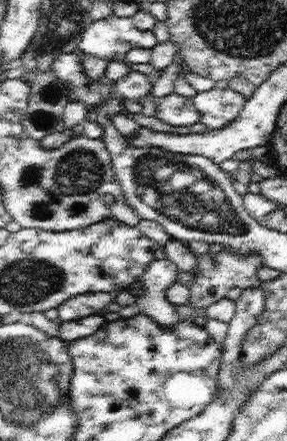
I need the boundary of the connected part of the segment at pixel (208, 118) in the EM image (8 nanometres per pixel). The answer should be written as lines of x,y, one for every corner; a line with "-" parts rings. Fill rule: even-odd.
226,88
226,90
208,90
208,92
196,92
192,98
192,106
200,116
200,124
206,126
206,130
220,130
226,128
242,110
246,100

